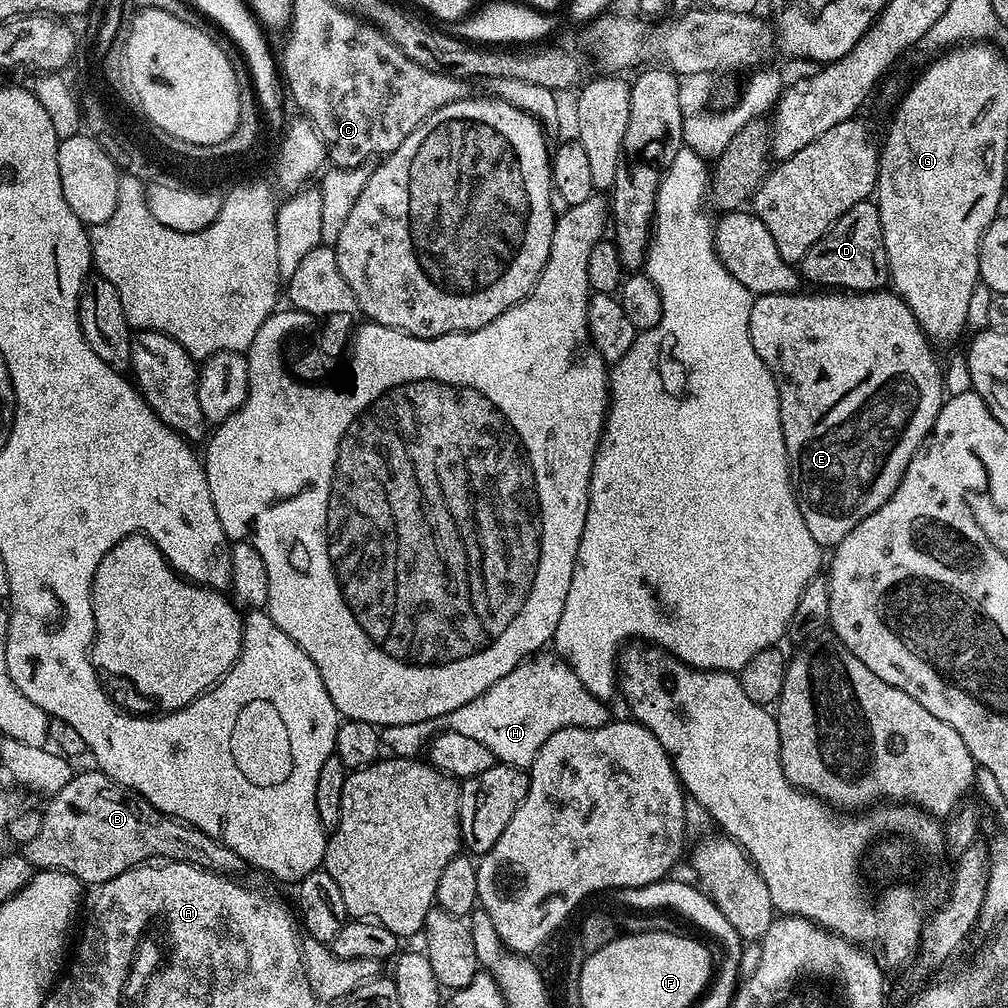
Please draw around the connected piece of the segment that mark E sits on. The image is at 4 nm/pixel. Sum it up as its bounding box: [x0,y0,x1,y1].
[750,290,946,546]

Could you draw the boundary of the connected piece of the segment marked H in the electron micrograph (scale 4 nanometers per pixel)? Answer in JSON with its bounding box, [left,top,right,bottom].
[438,650,609,770]

